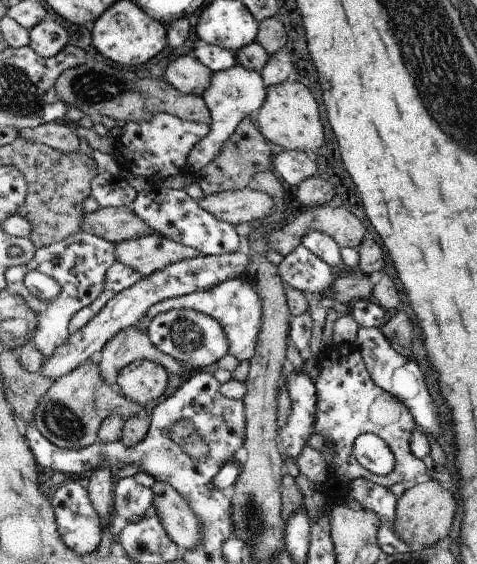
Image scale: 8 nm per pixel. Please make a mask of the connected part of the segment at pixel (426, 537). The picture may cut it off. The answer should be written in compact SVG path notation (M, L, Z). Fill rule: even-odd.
M433 477L424 483L415 484L397 498L393 532L404 543L431 546L450 537L458 503L454 495L442 486L442 483L438 483L438 479Z

